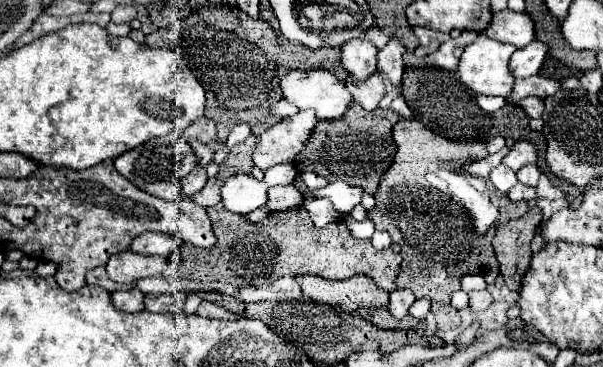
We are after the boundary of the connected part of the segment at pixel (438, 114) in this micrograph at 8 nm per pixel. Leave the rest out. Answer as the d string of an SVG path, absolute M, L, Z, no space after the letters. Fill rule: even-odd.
M448 81L448 93L450 105L430 105L430 109L426 109L426 117L414 117L412 121L398 121L394 125L394 141L398 143L398 151L392 165L384 173L378 191L374 193L376 205L366 211L376 229L388 231L392 241L402 245L402 269L396 277L396 287L414 289L416 297L428 295L432 299L432 311L436 315L440 331L450 331L460 325L460 313L450 305L450 295L460 289L460 279L464 275L478 273L490 283L498 277L498 259L492 249L492 239L498 223L518 219L530 209L526 201L514 203L508 199L508 195L498 193L490 181L464 175L462 165L484 159L488 155L486 141L496 135L508 137L508 143L526 139L534 143L538 151L544 151L546 147L544 135L528 127L530 117L522 107L506 103L492 115L484 113L476 105L474 93L470 93L470 89L462 85L462 81Z

